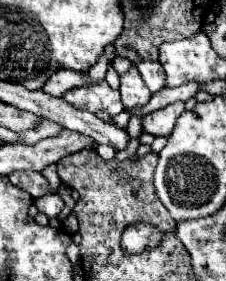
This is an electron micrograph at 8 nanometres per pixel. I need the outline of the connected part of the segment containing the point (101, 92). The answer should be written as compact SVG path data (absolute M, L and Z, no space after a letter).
M106 80L92 86L72 88L62 96L68 104L72 104L78 110L88 110L92 114L106 112L108 116L118 116L124 106L120 102L120 92L112 90Z

